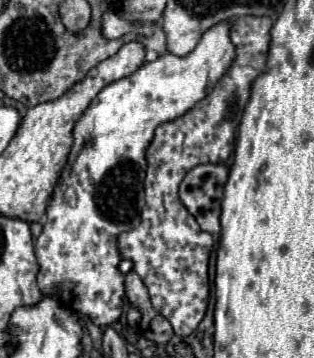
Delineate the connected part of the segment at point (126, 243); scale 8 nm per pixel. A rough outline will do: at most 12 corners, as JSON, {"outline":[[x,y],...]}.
{"outline":[[270,17],[232,21],[234,63],[156,129],[146,211],[118,239],[152,307],[190,335],[210,297],[214,239],[178,197],[230,157]]}

